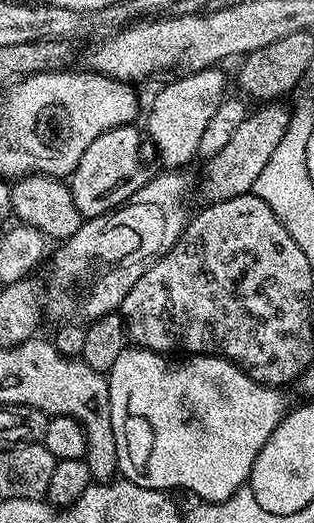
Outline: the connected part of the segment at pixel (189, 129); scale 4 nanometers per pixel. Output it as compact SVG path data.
M207 68L195 74L180 76L166 82L155 97L147 115L148 138L157 145L163 167L178 170L185 167L193 157L198 156L201 136L205 126L223 102L225 77L220 68Z

